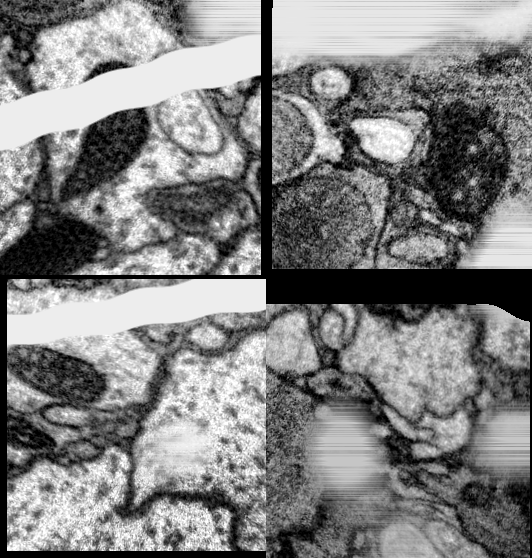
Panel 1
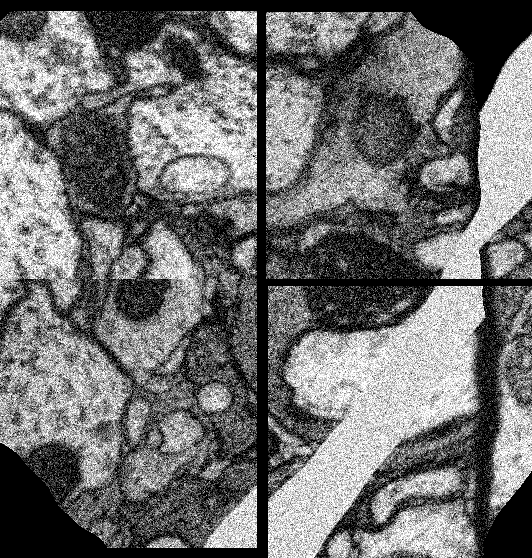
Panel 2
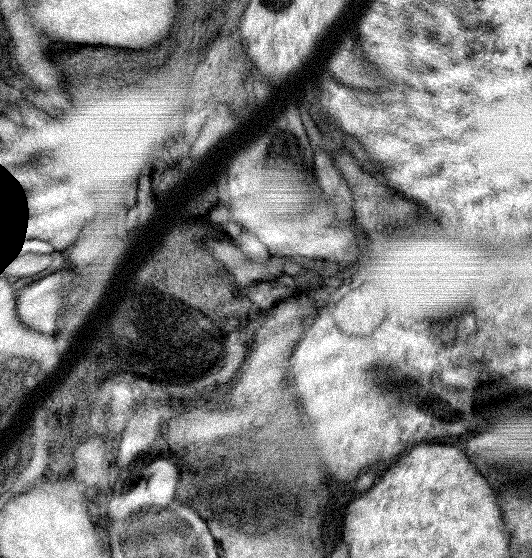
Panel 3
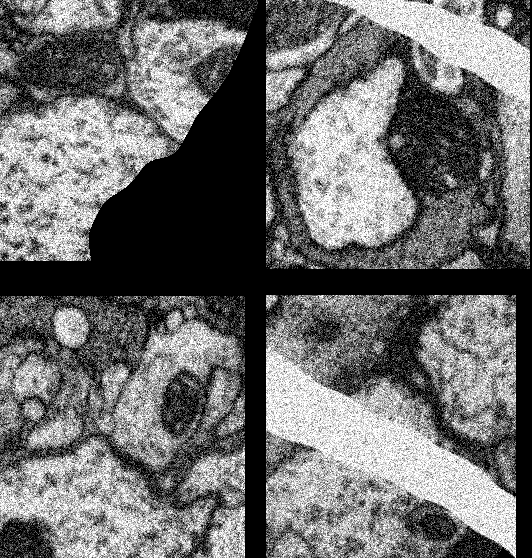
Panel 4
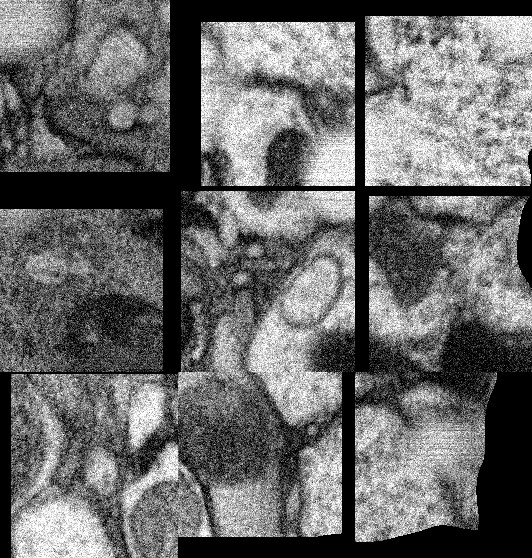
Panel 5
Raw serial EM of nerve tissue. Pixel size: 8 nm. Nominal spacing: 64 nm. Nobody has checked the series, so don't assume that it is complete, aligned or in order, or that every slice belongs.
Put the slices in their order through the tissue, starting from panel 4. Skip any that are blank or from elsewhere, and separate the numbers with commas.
4, 2, 3, 5, 1

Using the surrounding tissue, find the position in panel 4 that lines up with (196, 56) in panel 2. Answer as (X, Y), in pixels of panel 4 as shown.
(428, 515)

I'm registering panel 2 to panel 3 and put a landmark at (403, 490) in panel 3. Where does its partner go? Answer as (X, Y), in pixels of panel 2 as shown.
(289, 29)

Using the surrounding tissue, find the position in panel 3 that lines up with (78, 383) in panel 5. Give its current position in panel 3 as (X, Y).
(77, 382)

